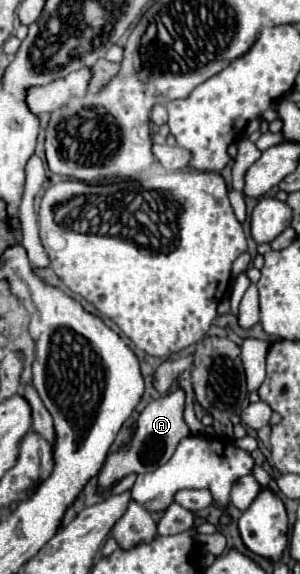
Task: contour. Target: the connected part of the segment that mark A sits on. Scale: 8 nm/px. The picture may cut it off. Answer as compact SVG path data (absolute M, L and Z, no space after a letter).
M177 385L165 397L151 401L139 415L133 441L127 447L123 447L117 453L111 453L107 457L107 461L99 473L99 489L103 491L103 489L111 487L115 479L123 479L129 473L149 473L149 471L157 469L159 465L165 465L171 459L171 455L175 453L175 447L179 445L179 441L189 435L189 427L183 421L183 409L185 409L185 391L181 385Z

